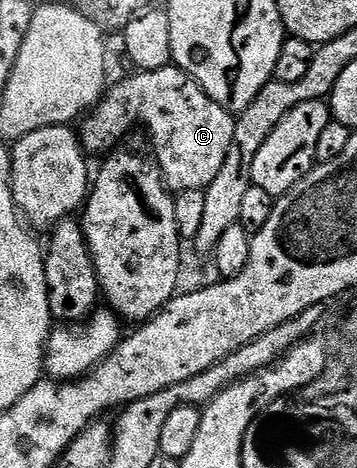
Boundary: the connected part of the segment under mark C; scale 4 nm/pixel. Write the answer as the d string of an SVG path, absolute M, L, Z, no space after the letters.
M175 66L125 75L113 88L111 85L105 91L100 103L91 109L83 120L84 129L79 129L78 135L85 153L88 154L111 153L129 135L127 132L136 123L140 123L148 131L146 136L154 149L154 159L173 193L206 189L210 186L210 182L214 182L214 178L218 178L218 170L222 170L222 162L226 162L226 154L230 154L230 142L234 142L236 125L236 116L233 113L218 106L218 102L210 99L202 90L202 86L198 86L193 76L186 75L181 68Z

